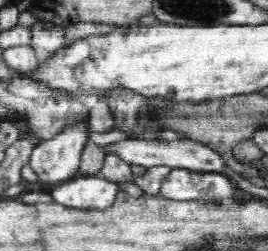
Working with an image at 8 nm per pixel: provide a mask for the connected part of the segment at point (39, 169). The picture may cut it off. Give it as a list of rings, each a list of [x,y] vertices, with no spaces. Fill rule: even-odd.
[[[88,120],[66,126],[58,135],[37,144],[29,165],[45,184],[64,183],[78,177],[81,157],[89,142]]]

